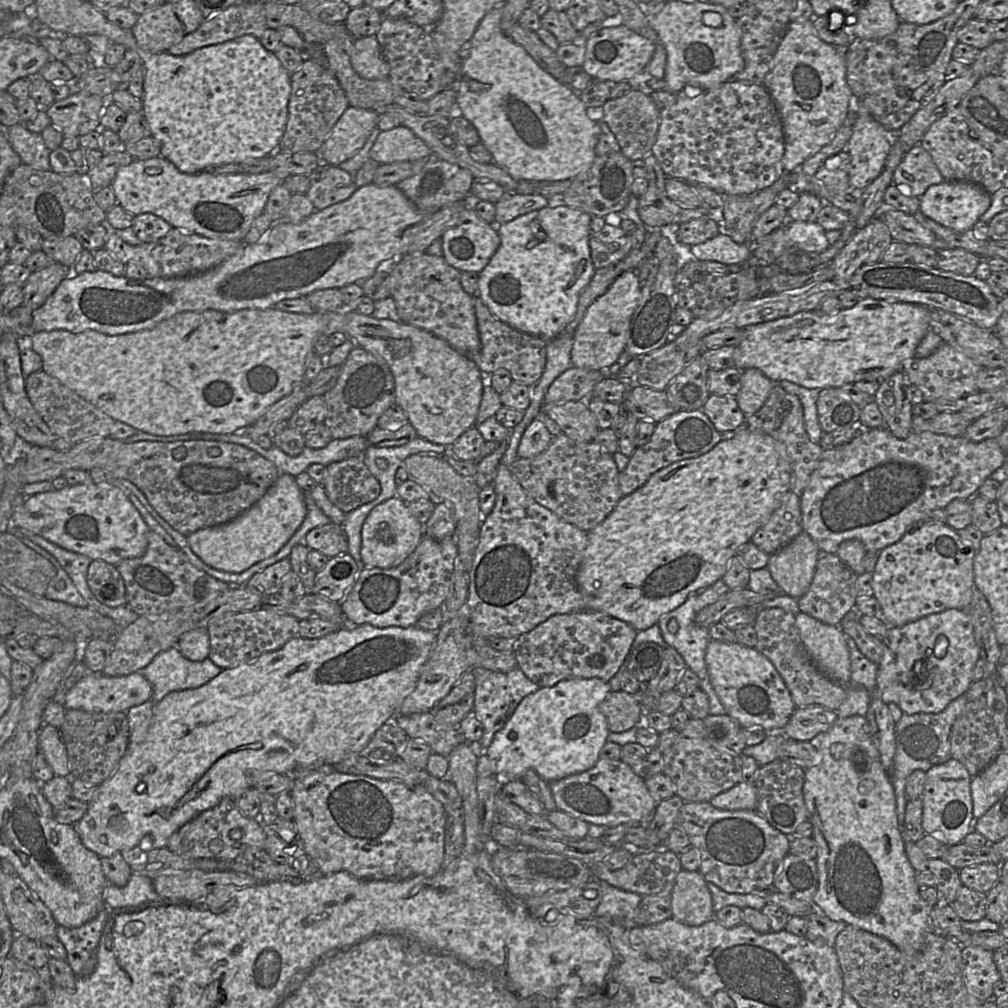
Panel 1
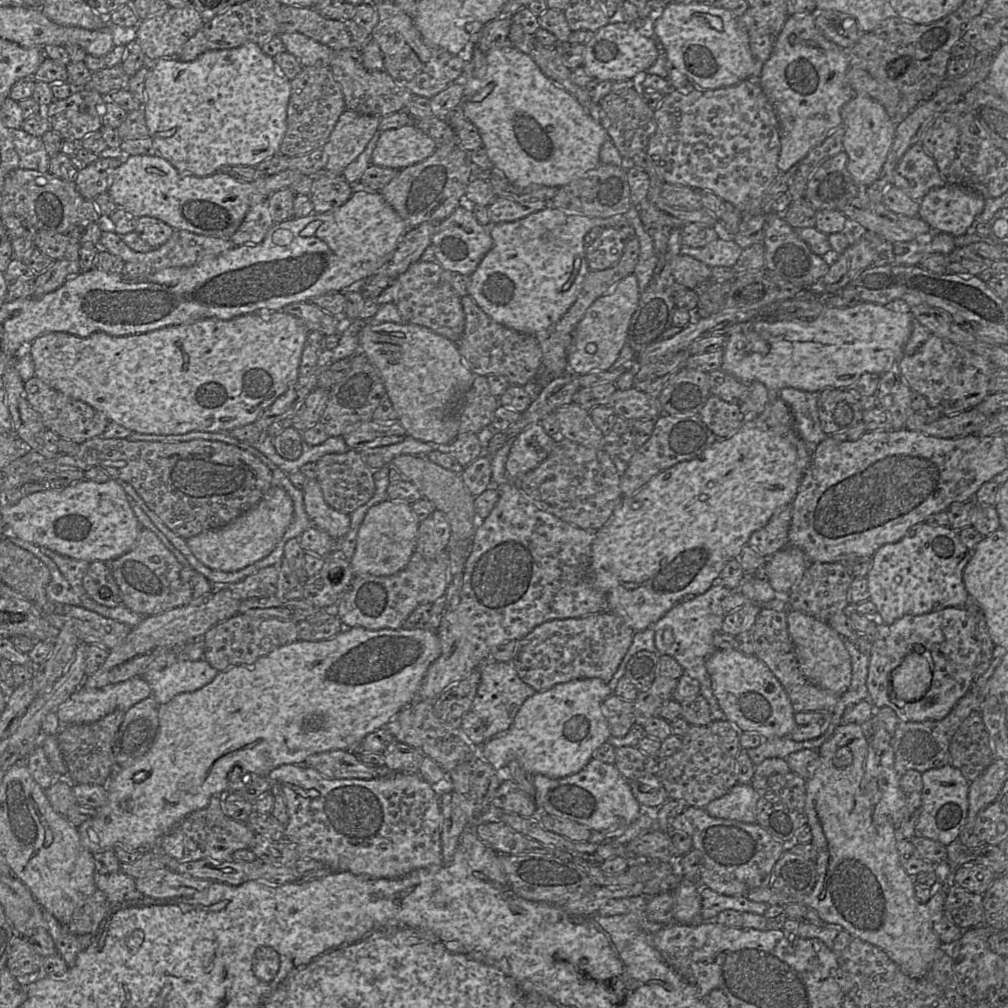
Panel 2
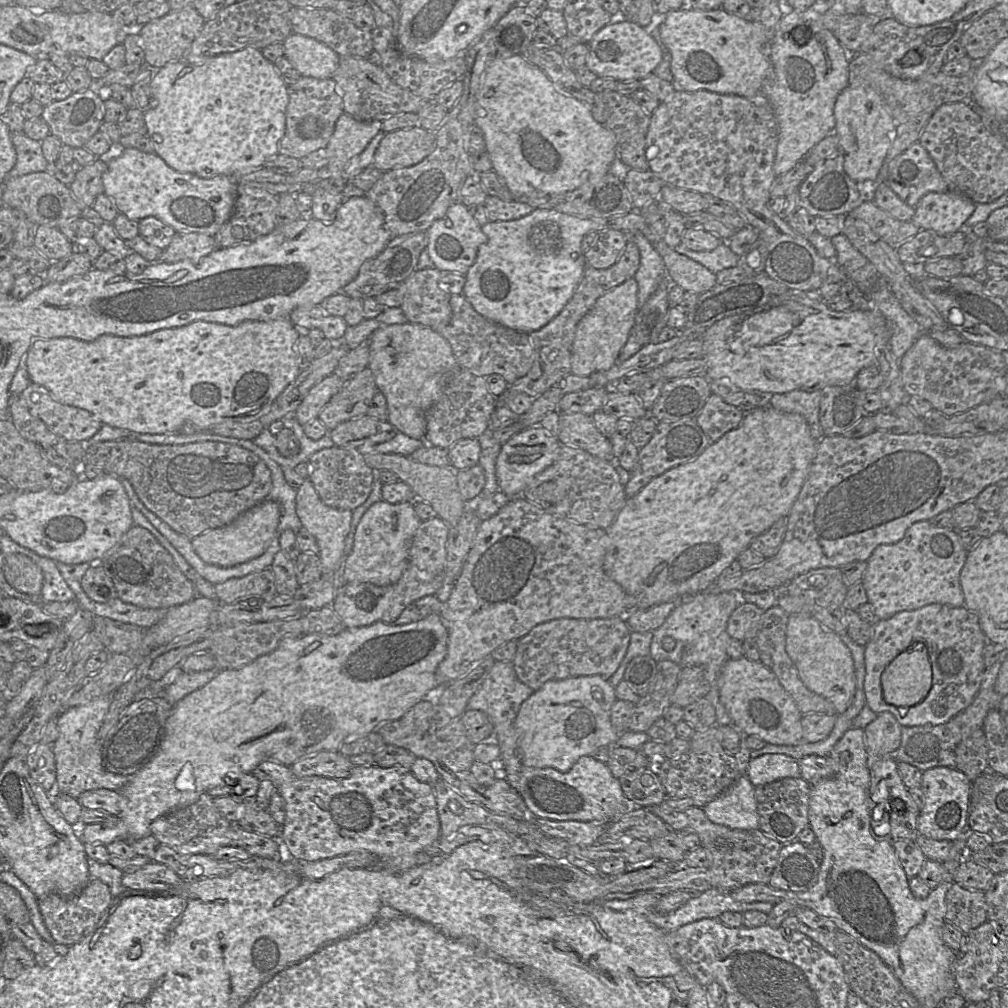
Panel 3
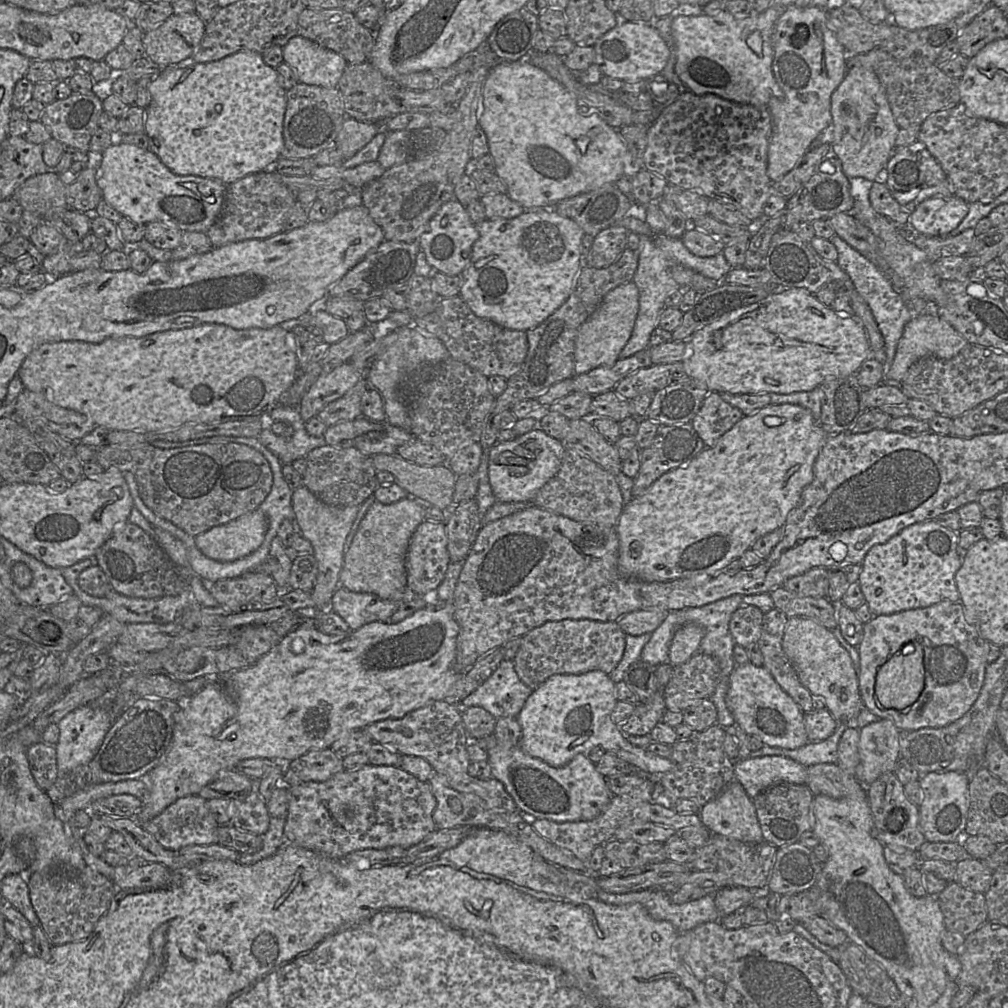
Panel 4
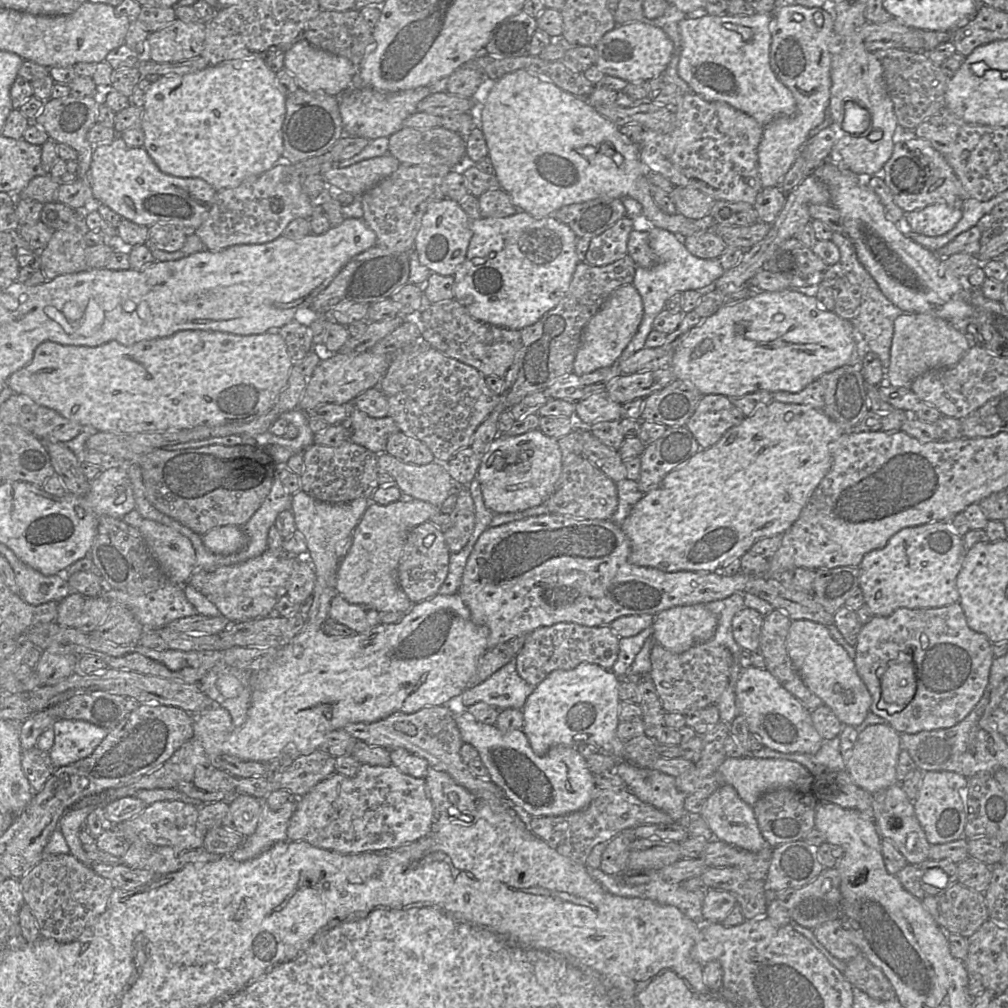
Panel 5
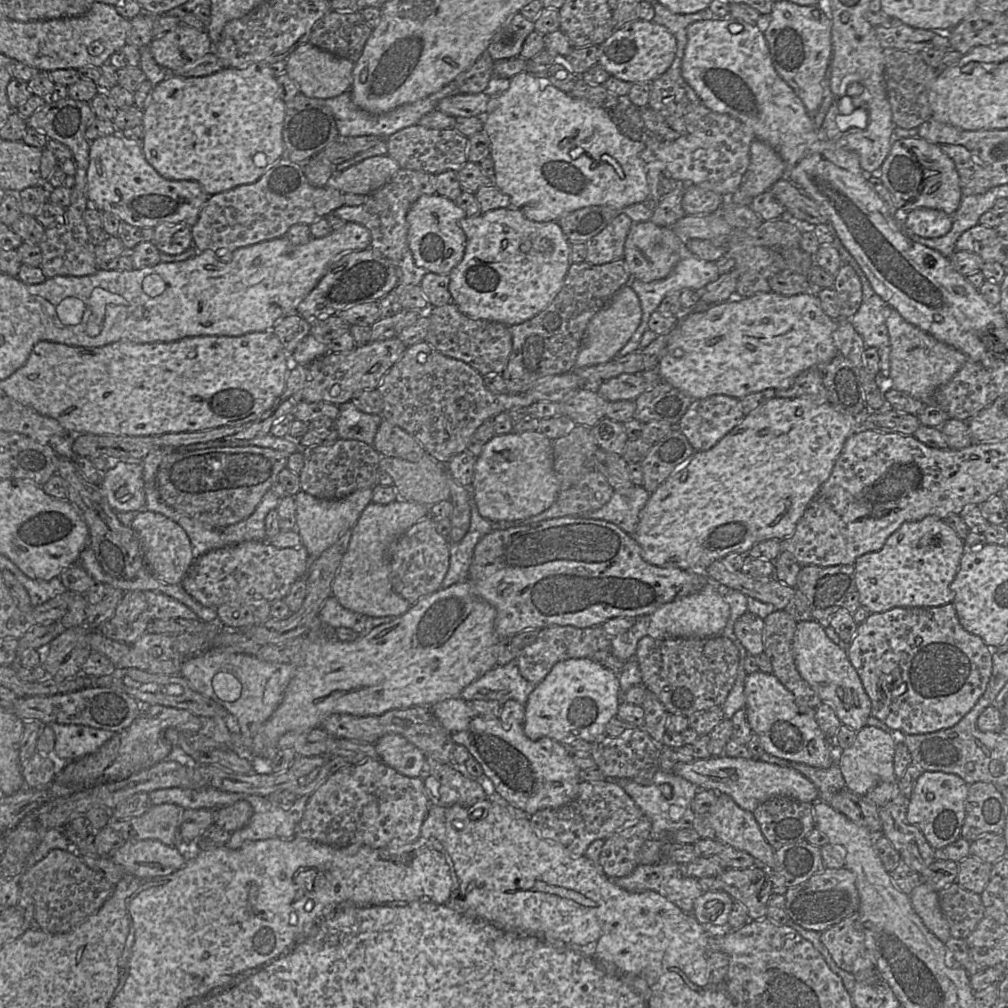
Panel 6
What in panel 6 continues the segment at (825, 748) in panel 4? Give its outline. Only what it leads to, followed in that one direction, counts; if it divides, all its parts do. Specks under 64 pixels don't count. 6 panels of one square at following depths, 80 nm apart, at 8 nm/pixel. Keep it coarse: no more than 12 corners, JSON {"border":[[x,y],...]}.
{"border":[[766,752],[751,759],[799,771],[819,792],[846,787],[839,764],[822,769]]}

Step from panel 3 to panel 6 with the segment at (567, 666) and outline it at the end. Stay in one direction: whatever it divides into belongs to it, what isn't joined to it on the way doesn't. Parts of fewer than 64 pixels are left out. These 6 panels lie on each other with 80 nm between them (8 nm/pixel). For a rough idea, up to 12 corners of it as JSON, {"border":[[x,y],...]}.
{"border":[[601,625],[542,628],[516,658],[539,684],[560,661],[613,652]]}

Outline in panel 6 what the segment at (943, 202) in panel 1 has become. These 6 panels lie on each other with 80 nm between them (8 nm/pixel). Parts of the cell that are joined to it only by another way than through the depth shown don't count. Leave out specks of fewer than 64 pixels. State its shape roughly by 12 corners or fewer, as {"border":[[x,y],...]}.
{"border":[[917,209],[904,219],[906,232],[922,238],[945,236],[953,216]]}

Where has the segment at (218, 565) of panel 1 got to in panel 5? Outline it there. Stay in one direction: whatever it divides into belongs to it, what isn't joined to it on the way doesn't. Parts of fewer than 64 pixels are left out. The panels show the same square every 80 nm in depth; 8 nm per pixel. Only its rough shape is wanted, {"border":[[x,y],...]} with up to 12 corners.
{"border":[[240,526],[216,527],[202,536],[215,554],[229,555],[247,543]]}

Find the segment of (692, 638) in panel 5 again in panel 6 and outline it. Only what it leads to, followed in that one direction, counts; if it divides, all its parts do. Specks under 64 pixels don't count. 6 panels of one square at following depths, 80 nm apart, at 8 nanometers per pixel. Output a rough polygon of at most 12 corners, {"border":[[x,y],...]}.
{"border":[[720,586],[650,614],[655,639],[722,636],[730,615]]}

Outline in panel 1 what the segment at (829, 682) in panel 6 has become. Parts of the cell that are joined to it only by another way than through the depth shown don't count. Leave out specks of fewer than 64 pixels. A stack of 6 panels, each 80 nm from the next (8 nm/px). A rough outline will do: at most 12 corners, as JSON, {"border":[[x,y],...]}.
{"border":[[802,612],[801,641],[817,669],[847,686],[850,656],[839,626]]}

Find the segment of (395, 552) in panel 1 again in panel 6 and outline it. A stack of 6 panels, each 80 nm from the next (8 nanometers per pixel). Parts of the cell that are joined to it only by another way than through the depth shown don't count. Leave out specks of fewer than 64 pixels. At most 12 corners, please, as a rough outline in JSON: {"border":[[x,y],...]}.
{"border":[[370,502],[331,585],[347,610],[399,617],[392,545],[429,506]]}

